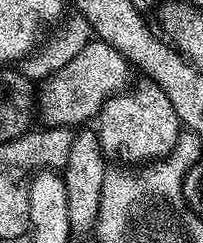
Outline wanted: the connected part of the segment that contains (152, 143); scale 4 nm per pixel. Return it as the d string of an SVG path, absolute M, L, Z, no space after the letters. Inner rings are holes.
M137 82L131 89L107 99L98 116L100 147L109 160L117 159L120 165L143 165L163 159L182 134L182 124L178 113L174 113L174 105L170 105L170 97L156 83L140 82L144 83Z

